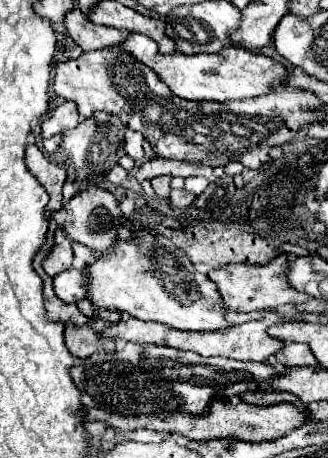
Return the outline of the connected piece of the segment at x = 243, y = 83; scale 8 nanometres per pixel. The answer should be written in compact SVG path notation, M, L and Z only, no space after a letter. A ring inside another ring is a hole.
M128 33L126 43L122 43L124 51L134 55L138 61L148 65L156 75L172 89L174 95L190 101L234 101L234 99L252 99L260 97L264 93L272 93L276 85L286 83L288 69L260 53L246 51L242 47L226 47L226 51L218 51L214 55L182 55L182 53L170 53L162 55L158 51L156 41L152 41L146 35Z

